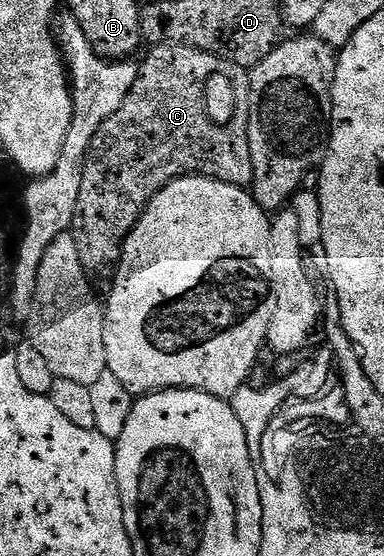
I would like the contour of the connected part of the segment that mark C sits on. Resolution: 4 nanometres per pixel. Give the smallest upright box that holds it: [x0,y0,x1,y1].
[70,43,254,276]

